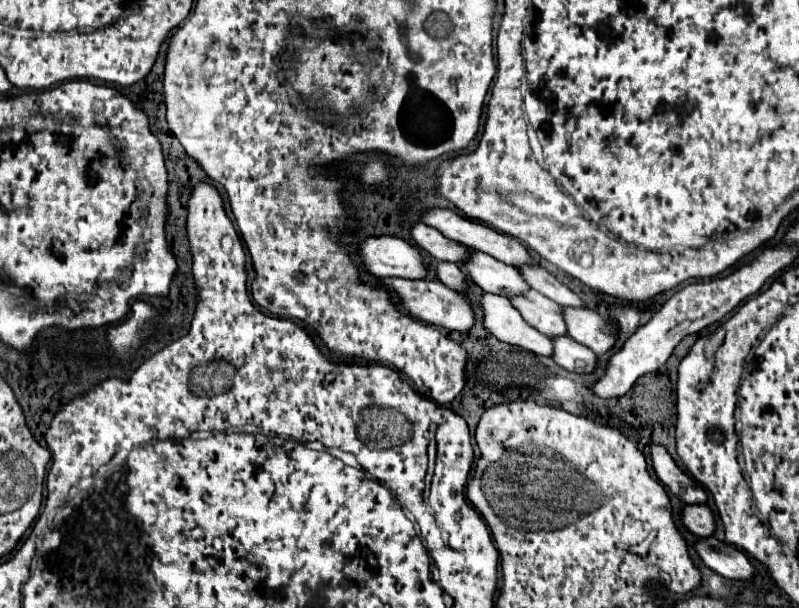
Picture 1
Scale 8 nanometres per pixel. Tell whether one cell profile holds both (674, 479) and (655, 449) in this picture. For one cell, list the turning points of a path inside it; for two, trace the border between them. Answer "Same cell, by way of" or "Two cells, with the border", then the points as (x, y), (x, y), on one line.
Same cell, by way of (663, 466)

